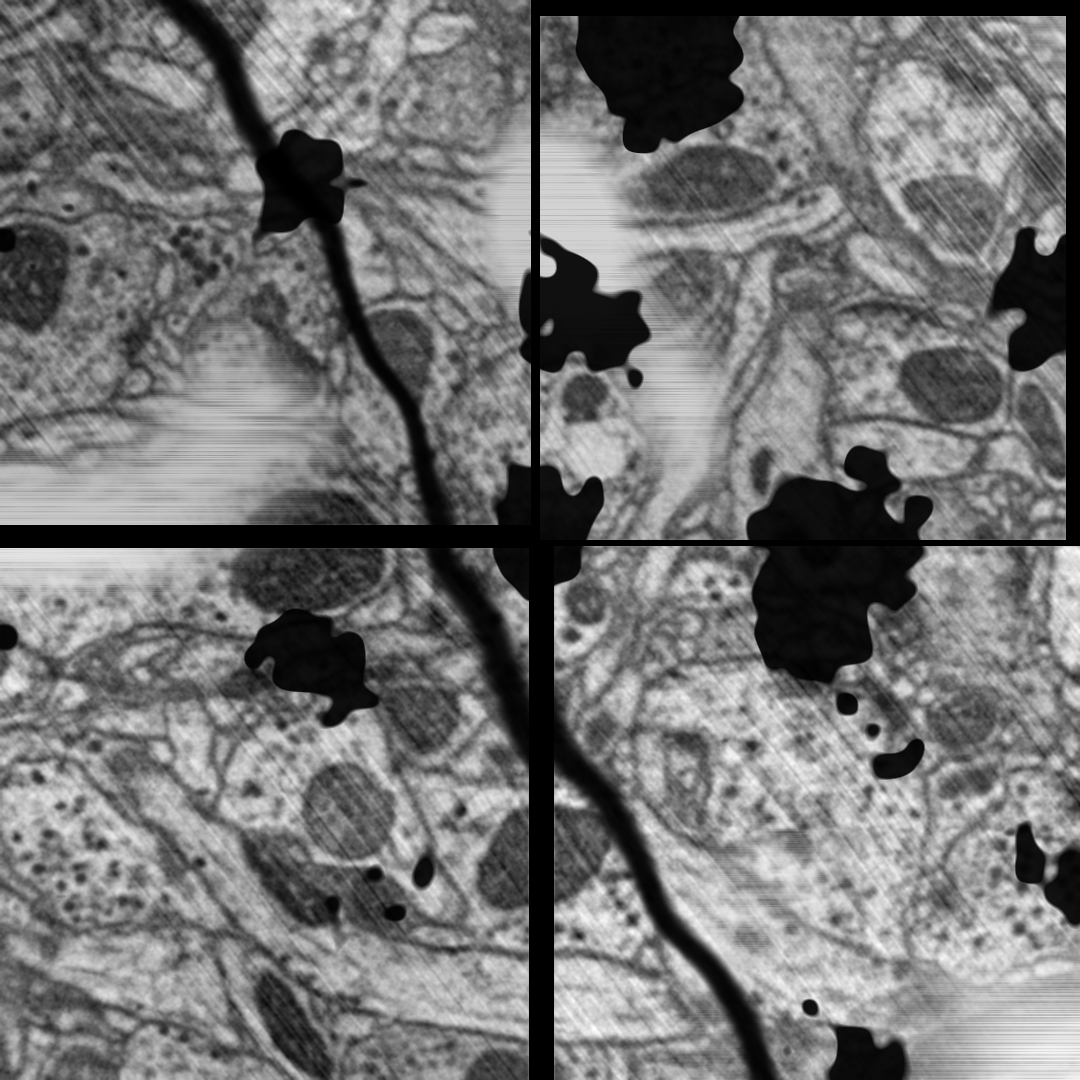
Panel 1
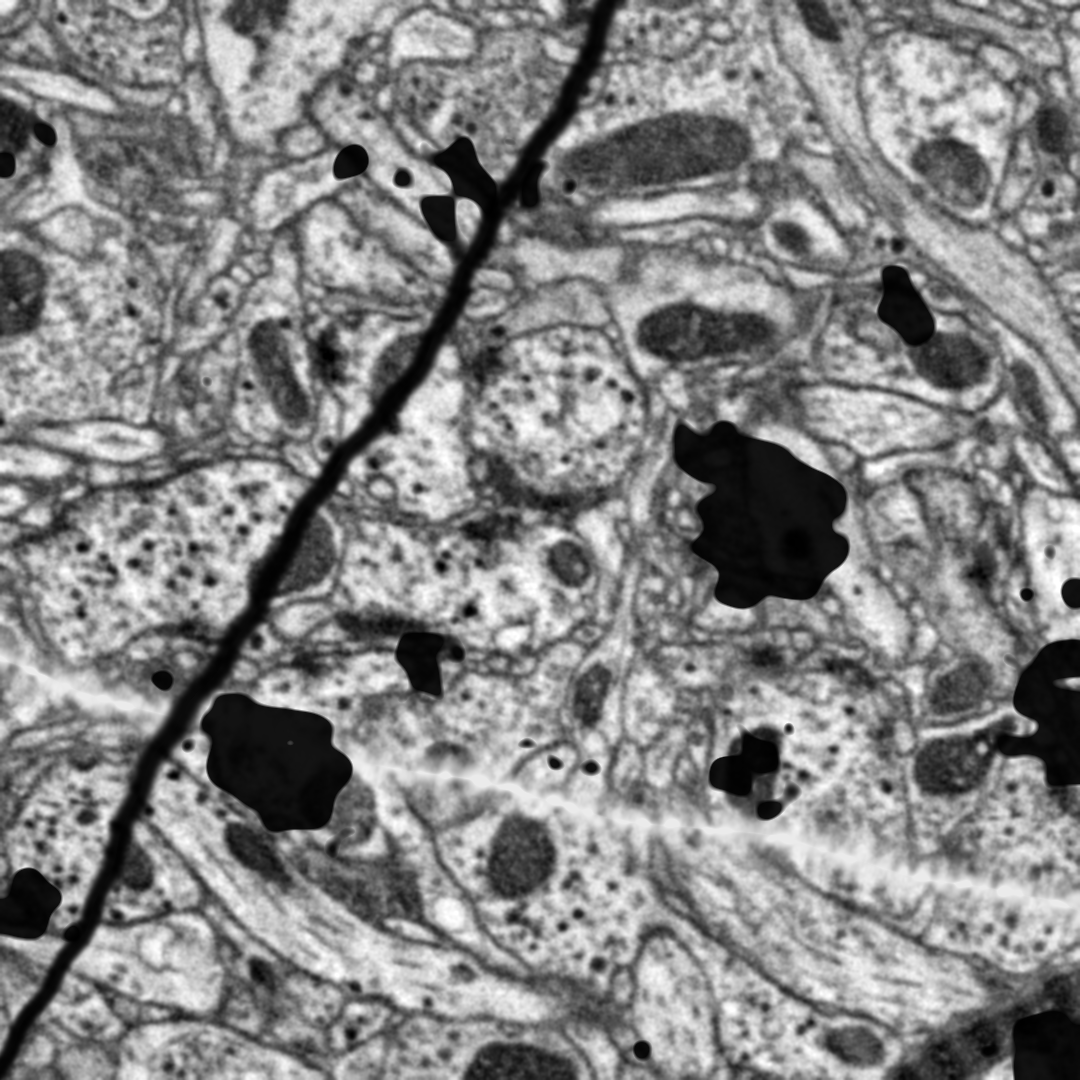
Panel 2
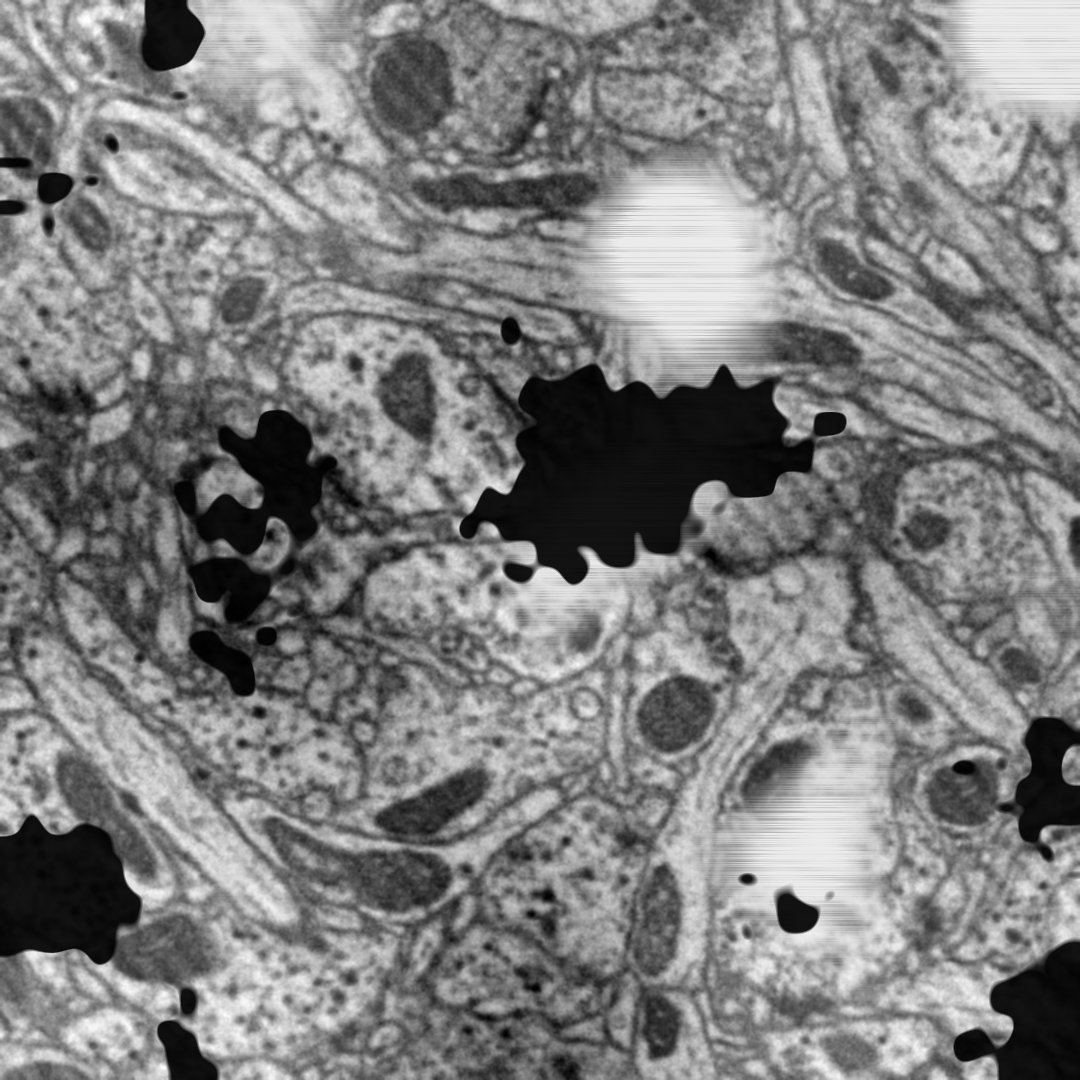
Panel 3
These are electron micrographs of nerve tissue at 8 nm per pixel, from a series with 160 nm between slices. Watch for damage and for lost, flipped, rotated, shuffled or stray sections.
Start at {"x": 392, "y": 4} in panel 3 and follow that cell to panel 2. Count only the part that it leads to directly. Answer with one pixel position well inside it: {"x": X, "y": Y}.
{"x": 426, "y": 34}

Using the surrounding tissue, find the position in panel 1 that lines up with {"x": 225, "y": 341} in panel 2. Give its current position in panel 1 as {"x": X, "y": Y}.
{"x": 237, "y": 307}

